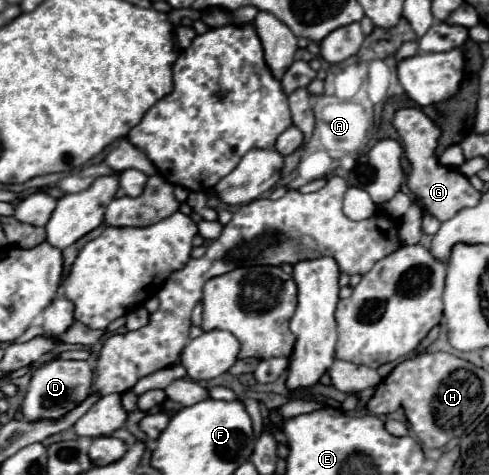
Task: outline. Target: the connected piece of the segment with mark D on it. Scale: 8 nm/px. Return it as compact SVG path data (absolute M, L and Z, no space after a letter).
M53 359L33 371L25 399L21 403L23 417L27 421L41 421L41 419L57 421L87 399L87 395L91 393L91 385L93 385L93 369L87 361Z

